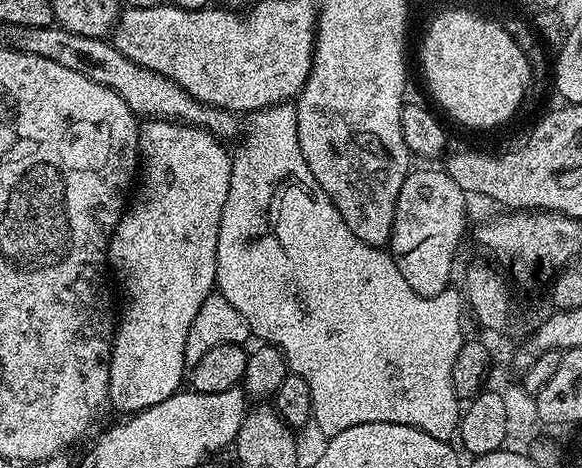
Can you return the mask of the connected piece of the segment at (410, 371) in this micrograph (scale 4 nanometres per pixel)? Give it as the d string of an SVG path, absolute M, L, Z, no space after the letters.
M293 102L280 103L276 107L265 107L259 111L253 112L249 116L250 119L245 120L244 134L241 136L240 144L242 148L232 155L232 177L228 185L228 201L224 201L224 213L220 213L220 233L218 234L218 244L216 245L216 284L217 294L222 295L228 301L228 305L232 305L232 309L236 309L236 313L240 313L240 317L244 317L244 321L248 321L250 326L250 334L256 340L263 344L279 347L282 356L286 358L286 366L293 374L304 377L304 381L308 381L308 389L312 393L312 416L313 426L318 426L323 431L323 436L329 437L336 433L344 433L344 429L352 429L352 425L368 425L369 423L395 423L396 425L408 425L420 429L424 433L428 433L437 439L447 441L455 438L458 430L458 421L460 418L460 400L456 389L452 385L452 367L456 365L456 357L460 354L460 349L464 342L464 334L462 335L462 311L464 315L464 295L461 290L447 289L441 291L438 295L421 295L416 293L416 289L412 289L412 285L408 285L408 281L404 281L404 273L400 273L400 269L394 263L394 257L389 250L381 247L373 247L364 241L360 241L360 237L356 237L356 233L352 233L352 229L348 229L348 225L344 225L344 221L340 217L340 213L336 209L336 205L328 197L328 193L324 193L324 189L320 189L320 181L316 181L316 177L312 177L312 169L308 169L308 161L304 157L304 153L300 149L300 141L298 140L298 108Z

